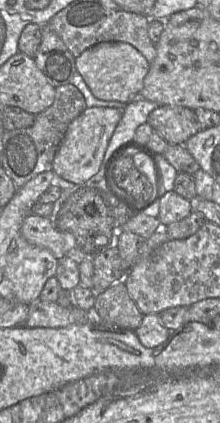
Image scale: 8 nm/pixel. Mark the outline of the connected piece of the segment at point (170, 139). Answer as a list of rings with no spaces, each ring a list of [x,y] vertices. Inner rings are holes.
[[[159,106],[147,122],[168,144],[184,145],[201,130],[194,110],[182,106]]]

